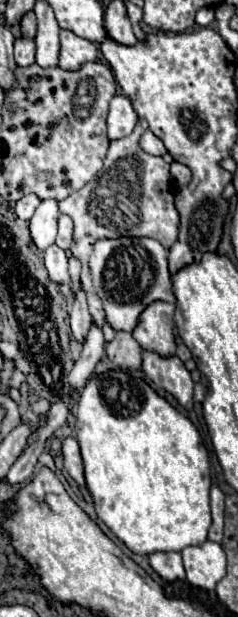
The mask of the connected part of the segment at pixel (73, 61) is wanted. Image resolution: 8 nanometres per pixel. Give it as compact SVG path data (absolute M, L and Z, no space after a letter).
M61 30L59 66L65 70L77 70L91 60L97 60L97 46L85 38L79 38L71 30Z

